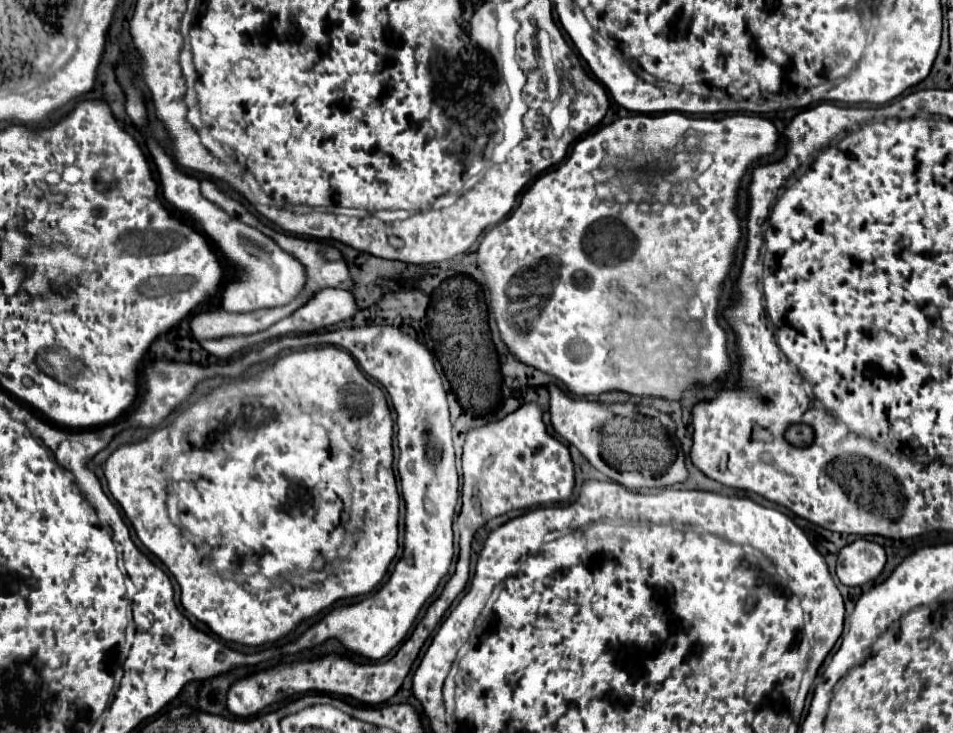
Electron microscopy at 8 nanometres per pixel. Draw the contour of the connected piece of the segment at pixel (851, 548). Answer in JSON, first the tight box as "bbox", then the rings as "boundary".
{"bbox":[837,539,885,587],"boundary":[[[859,539],[839,551],[837,579],[849,587],[873,583],[885,567],[885,549],[873,541]]]}

